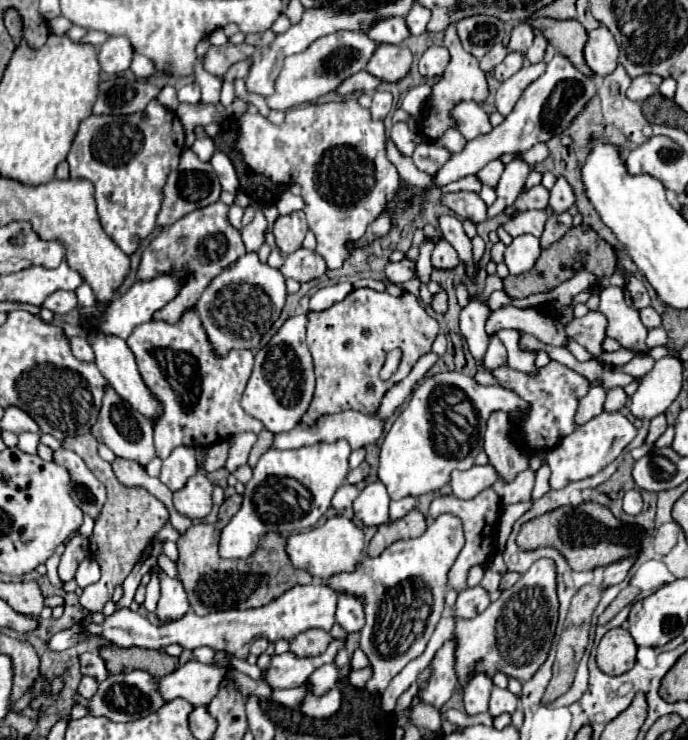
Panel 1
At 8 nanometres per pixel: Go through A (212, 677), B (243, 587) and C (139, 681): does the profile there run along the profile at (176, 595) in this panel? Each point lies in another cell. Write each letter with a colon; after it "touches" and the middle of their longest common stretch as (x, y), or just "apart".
A: apart
B: touches (186, 592)
C: apart

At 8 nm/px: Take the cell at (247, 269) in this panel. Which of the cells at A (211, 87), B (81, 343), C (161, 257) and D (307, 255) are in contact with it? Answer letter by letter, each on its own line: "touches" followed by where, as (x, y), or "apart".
A: apart
B: apart
C: touches (216, 276)
D: touches (282, 273)

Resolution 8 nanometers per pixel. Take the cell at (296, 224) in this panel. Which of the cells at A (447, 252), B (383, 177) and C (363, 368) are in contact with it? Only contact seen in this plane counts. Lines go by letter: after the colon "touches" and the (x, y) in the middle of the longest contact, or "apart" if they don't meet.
A: apart
B: touches (306, 219)
C: apart

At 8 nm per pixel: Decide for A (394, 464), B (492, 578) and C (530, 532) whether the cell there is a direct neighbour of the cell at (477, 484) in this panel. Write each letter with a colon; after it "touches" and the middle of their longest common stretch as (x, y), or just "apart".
A: touches (458, 469)
B: apart
C: apart

